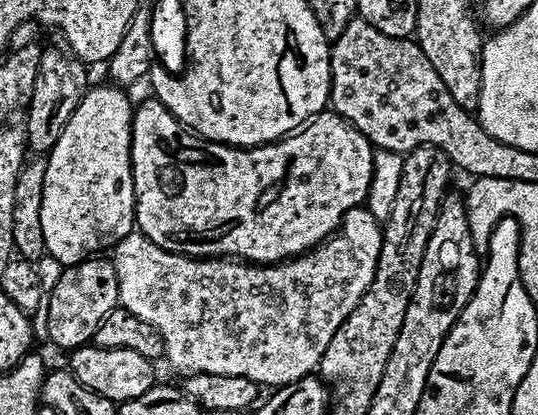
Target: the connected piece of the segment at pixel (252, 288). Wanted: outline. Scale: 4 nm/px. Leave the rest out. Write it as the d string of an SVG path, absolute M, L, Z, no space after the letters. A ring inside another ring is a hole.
M359 206L348 210L346 217L342 219L336 231L327 236L320 244L314 245L308 252L302 253L288 260L283 260L277 264L256 264L253 262L243 262L237 258L199 258L197 256L182 256L178 252L169 252L156 242L152 242L141 232L135 230L123 240L118 241L112 248L112 259L116 278L118 279L118 302L125 308L127 313L144 322L148 322L160 334L164 342L164 360L167 360L176 371L181 374L204 373L220 375L239 375L243 378L251 379L259 386L281 386L291 384L300 378L311 375L317 369L318 363L322 360L324 350L328 350L328 342L336 334L339 326L352 314L352 310L360 302L362 295L368 290L368 286L374 277L376 262L380 254L382 245L383 225L364 206Z

